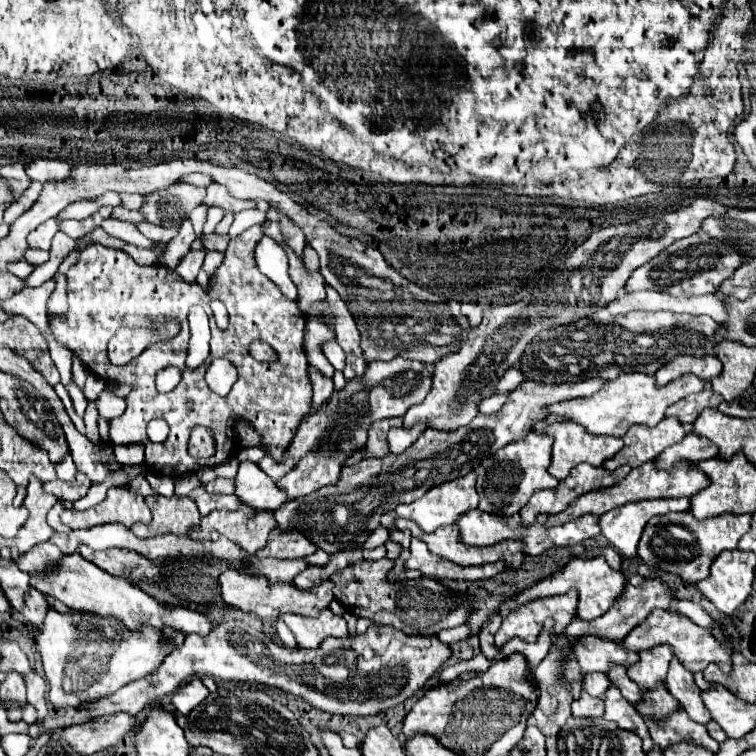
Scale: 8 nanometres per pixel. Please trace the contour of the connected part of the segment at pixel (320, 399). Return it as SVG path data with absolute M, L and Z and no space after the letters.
M311 366L308 368L308 377L313 389L311 412L315 412L315 410L319 410L319 406L325 404L325 402L329 400L329 396L333 394L333 380L319 376L319 372L317 372L315 368L311 368Z

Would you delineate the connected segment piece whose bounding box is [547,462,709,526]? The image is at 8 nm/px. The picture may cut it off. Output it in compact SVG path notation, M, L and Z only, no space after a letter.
M647 462L643 466L637 466L629 472L629 476L619 482L617 486L609 486L605 490L595 490L595 492L589 492L589 494L583 494L579 498L575 498L565 510L561 510L559 514L555 516L549 516L547 520L547 526L555 526L555 524L563 524L567 520L573 520L573 518L579 518L579 516L585 516L585 514L595 514L595 516L601 516L617 506L623 506L627 502L639 502L639 500L649 500L649 498L683 498L683 496L691 496L695 494L697 490L703 490L707 486L707 478L693 466L693 464L687 464L687 462L679 462L677 466L669 468L669 470L657 470L653 466L653 462Z

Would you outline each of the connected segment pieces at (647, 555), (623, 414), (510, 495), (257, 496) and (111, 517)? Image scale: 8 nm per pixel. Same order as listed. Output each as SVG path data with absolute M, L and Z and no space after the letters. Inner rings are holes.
M689 512L679 514L665 514L653 516L639 540L637 556L651 568L671 572L673 576L681 578L685 584L697 584L709 576L709 568L713 560L723 550L735 550L739 540L749 532L751 514L723 514L721 518L707 518L695 520Z
M631 372L631 374L619 374L615 380L607 380L605 386L587 398L573 398L565 400L553 406L553 414L559 414L563 418L569 418L569 422L583 426L589 434L597 436L617 436L621 438L629 426L633 424L647 424L657 426L665 418L665 410L675 404L677 400L695 394L703 390L705 382L697 380L693 374L687 374L685 378L677 378L677 382L669 382L669 386L655 388L651 374Z
M531 432L525 440L513 442L497 450L493 456L477 464L473 472L477 474L477 490L481 494L479 508L497 516L513 516L525 506L525 502L531 498L533 492L557 486L559 480L547 472L549 458L551 458L551 444L553 438Z
M243 460L239 464L239 472L235 476L235 494L249 506L267 506L277 508L287 502L287 494L277 490L275 482L251 460Z
M109 488L101 504L85 512L65 510L61 518L69 528L93 528L97 524L111 524L111 522L119 522L131 528L131 524L143 523L141 514L151 514L143 496L121 488Z

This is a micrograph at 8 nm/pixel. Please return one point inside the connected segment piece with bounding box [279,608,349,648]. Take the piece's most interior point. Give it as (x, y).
(308, 631)

